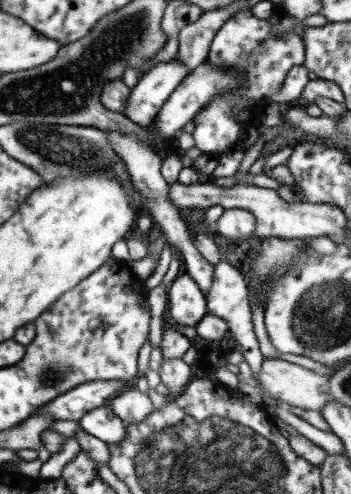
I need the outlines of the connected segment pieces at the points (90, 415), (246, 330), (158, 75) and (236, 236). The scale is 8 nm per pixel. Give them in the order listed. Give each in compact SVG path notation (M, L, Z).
M108 406L84 413L78 420L80 428L108 444L120 444L126 436L127 424Z
M224 260L214 267L214 271L212 288L210 288L210 292L205 296L208 313L214 314L228 322L229 331L234 333L237 338L238 349L251 367L253 377L257 378L265 357L260 353L258 340L256 339L256 335L254 335L252 312L250 301L248 301L249 284L246 284L247 280L242 276L242 272L238 268Z
M175 58L146 70L131 88L121 114L141 127L148 127L188 73L187 66Z
M240 208L225 209L217 221L216 238L224 243L235 245L239 239L253 236L256 228L256 217L248 210Z

